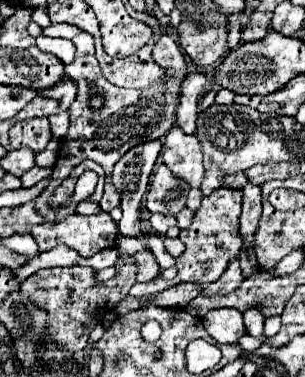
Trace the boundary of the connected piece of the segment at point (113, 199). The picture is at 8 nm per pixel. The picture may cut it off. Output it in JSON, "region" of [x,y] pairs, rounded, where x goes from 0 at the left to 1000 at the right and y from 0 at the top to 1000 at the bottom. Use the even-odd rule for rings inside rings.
{"region":[[[157,66],[144,82],[144,93],[161,98],[197,98],[230,103],[249,119],[249,156],[216,172],[216,194],[230,210],[243,210],[252,223],[252,252],[243,273],[230,279],[223,300],[230,300],[230,337],[216,363],[197,374],[197,401],[190,401],[190,422],[184,438],[170,448],[170,480],[164,491],[138,507],[138,517],[118,528],[118,554],[144,581],[210,581],[223,570],[210,570],[210,554],[197,552],[180,560],[164,549],[164,517],[177,512],[177,496],[190,496],[190,485],[210,480],[216,464],[197,464],[203,454],[236,454],[246,440],[275,422],[302,422],[321,438],[334,438],[334,448],[348,454],[348,480],[341,493],[341,523],[334,523],[334,560],[361,565],[374,549],[393,544],[393,517],[380,507],[380,496],[367,491],[364,462],[367,446],[380,438],[380,427],[426,401],[433,390],[446,390],[452,379],[479,379],[479,374],[505,374],[538,363],[557,337],[570,337],[577,326],[577,284],[584,284],[584,263],[590,263],[590,231],[597,231],[597,210],[610,204],[610,162],[603,146],[584,125],[584,114],[557,98],[557,93],[531,93],[498,135],[498,156],[544,183],[544,215],[538,220],[505,220],[485,236],[367,236],[367,220],[348,215],[348,204],[328,194],[321,162],[308,151],[308,98],[289,93],[282,82],[262,82],[256,72],[236,66]],[[321,225],[341,236],[348,257],[341,257],[341,284],[321,294],[295,294],[295,249],[292,228]]]}

